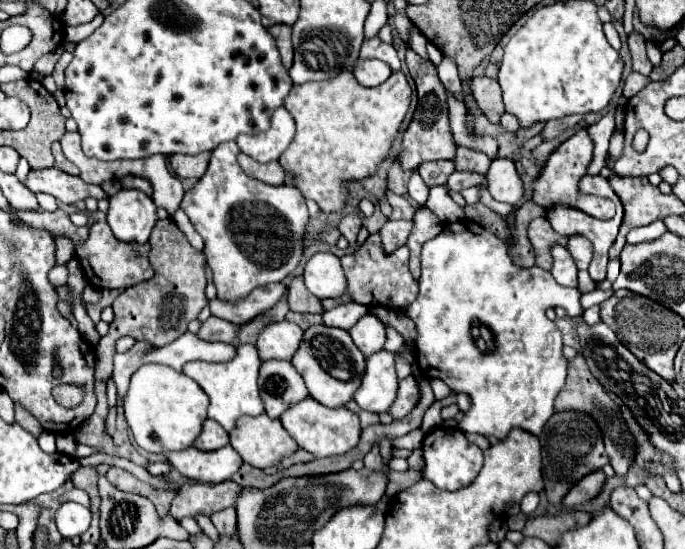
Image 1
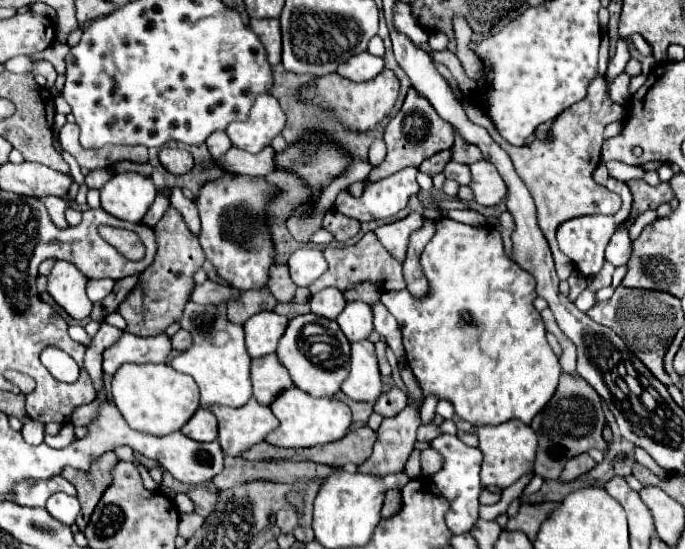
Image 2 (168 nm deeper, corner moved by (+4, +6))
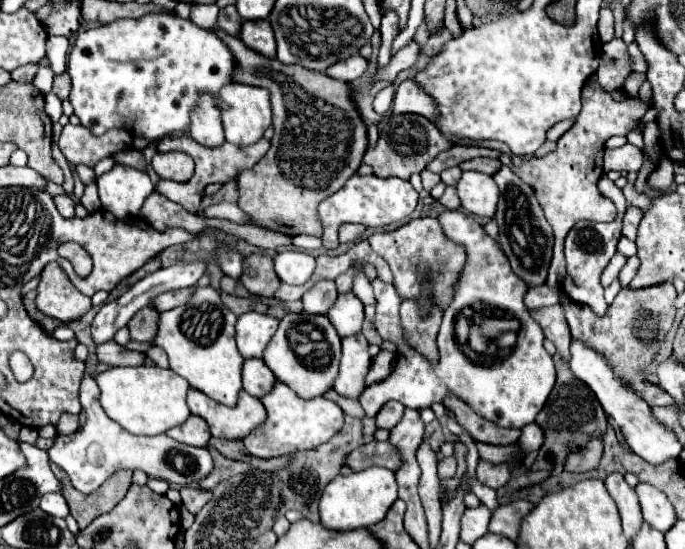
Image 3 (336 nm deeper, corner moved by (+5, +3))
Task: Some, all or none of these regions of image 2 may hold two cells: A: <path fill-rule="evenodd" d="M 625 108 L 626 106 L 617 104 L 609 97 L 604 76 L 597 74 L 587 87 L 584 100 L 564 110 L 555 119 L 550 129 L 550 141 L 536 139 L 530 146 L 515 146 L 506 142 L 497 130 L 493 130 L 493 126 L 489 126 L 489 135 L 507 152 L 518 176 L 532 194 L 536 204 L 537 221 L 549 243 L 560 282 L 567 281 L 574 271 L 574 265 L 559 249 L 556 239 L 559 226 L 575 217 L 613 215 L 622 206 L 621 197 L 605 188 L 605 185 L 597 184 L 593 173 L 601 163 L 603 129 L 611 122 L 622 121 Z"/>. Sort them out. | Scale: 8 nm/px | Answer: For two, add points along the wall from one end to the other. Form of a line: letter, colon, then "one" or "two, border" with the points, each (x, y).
A: one

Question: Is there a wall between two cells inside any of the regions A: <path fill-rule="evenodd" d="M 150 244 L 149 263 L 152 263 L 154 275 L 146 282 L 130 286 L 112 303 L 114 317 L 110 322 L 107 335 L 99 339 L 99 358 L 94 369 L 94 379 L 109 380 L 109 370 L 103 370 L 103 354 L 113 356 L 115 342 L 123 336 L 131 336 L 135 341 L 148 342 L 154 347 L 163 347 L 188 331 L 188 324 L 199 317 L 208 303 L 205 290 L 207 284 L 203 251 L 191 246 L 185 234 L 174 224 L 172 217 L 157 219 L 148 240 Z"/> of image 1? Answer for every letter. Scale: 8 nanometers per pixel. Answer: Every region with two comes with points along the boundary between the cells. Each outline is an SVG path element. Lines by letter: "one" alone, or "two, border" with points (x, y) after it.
A: one

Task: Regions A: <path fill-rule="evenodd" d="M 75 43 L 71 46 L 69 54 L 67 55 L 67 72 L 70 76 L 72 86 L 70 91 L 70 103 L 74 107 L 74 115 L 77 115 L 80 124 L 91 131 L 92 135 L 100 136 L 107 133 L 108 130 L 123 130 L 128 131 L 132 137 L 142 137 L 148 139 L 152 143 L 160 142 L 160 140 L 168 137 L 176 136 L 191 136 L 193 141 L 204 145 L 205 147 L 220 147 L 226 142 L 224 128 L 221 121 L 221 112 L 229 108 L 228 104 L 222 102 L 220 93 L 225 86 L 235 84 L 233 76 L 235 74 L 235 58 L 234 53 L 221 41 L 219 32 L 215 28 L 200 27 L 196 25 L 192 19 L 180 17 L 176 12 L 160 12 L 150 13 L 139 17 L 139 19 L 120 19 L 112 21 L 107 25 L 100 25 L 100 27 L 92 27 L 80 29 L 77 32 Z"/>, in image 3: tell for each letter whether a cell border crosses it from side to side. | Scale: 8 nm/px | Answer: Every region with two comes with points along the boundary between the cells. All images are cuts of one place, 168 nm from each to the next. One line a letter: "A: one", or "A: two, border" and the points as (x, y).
A: two, border (220, 112), (212, 100), (203, 93), (190, 112), (189, 135)

